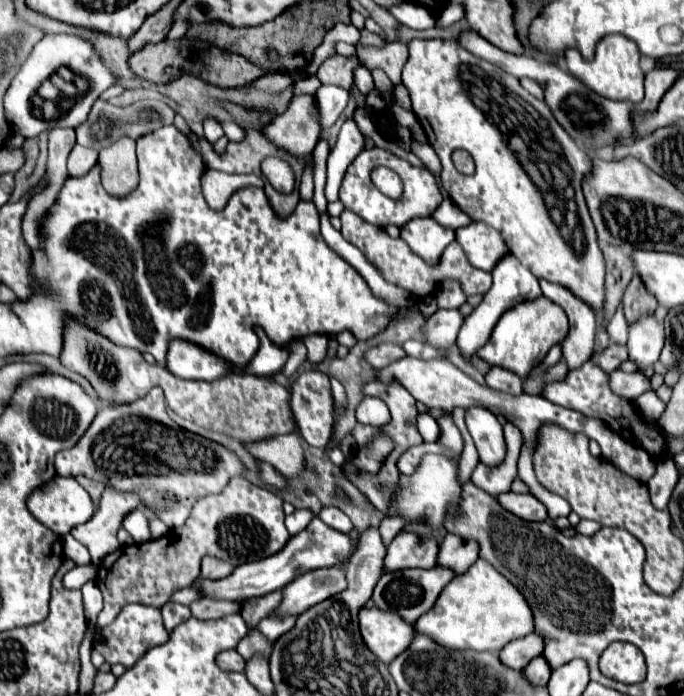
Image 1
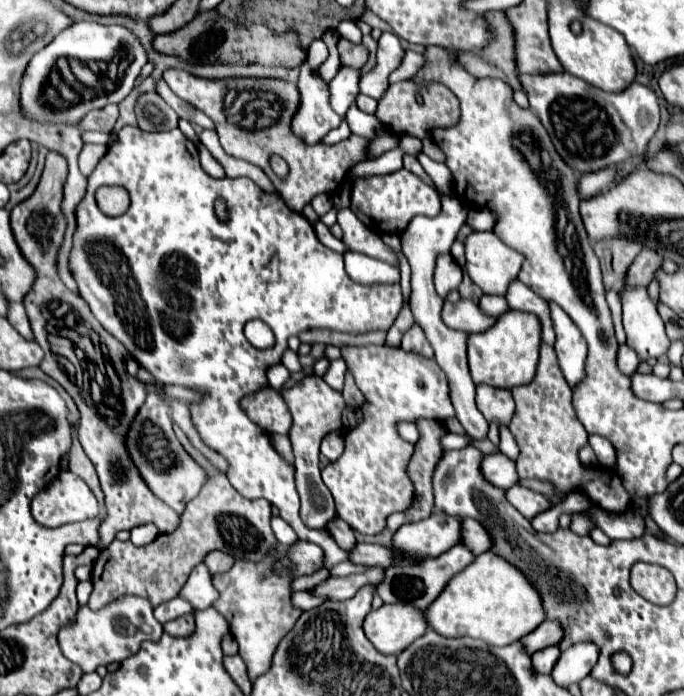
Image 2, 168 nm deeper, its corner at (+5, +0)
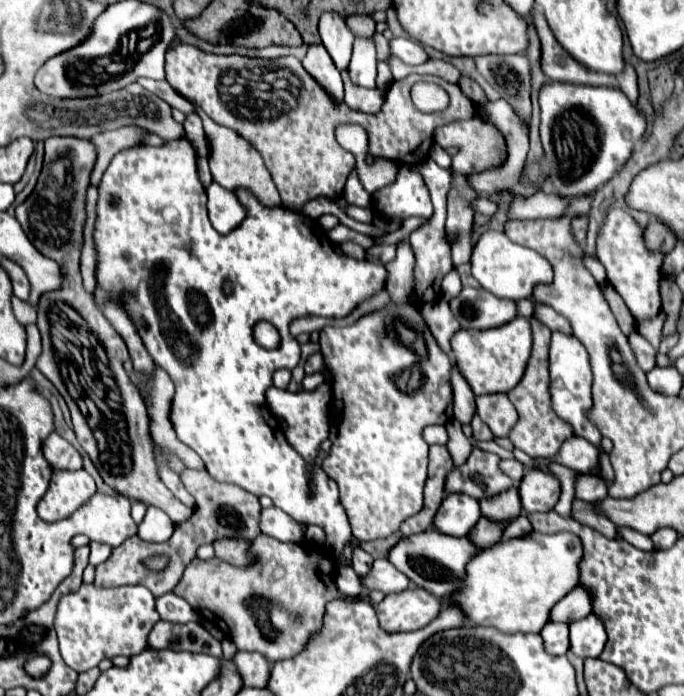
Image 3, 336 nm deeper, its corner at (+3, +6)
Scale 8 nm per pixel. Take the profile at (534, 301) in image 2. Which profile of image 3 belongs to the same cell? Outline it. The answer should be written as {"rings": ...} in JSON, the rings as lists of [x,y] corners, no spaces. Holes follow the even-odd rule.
{"rings":[[[537,303],[535,305],[535,315],[541,319],[541,323],[545,323],[551,331],[559,331],[559,333],[565,333],[565,335],[571,335],[571,323],[559,315],[557,311],[553,311],[549,305],[543,305],[543,303]]]}

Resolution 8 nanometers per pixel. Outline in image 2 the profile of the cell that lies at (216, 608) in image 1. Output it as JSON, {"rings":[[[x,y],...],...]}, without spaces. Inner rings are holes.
{"rings":[[[193,611],[183,615],[183,617],[177,617],[175,621],[169,621],[169,625],[163,627],[163,629],[171,635],[177,635],[177,637],[183,637],[183,635],[191,633],[191,629],[193,629]]]}

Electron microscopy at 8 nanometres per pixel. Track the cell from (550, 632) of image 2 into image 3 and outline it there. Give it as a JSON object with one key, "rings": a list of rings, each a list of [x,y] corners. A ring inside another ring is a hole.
{"rings":[[[575,587],[571,593],[567,593],[551,611],[551,621],[561,623],[573,623],[577,619],[583,619],[591,613],[591,595],[585,587]]]}

